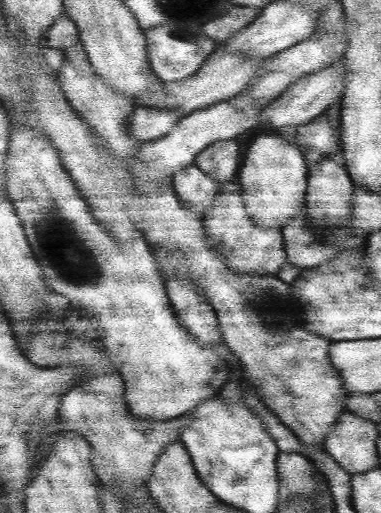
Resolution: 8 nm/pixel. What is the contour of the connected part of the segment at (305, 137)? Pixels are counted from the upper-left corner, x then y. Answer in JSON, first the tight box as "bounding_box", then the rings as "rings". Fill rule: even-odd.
{"bounding_box":[294,115,346,176],"rings":[[[324,115],[316,117],[312,121],[310,129],[308,129],[308,125],[299,125],[298,135],[294,142],[300,146],[302,154],[304,154],[308,176],[310,176],[310,165],[320,163],[323,159],[334,159],[345,169],[346,159],[340,150],[338,137]]]}

